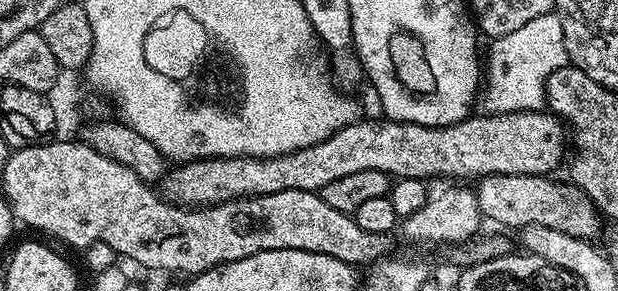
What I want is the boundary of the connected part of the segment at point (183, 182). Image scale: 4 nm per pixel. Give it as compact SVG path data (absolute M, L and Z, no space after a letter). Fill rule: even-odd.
M542 109L535 111L519 111L505 112L503 114L482 113L472 114L466 119L462 119L460 123L454 123L448 127L426 127L425 125L413 125L412 123L398 123L386 117L378 117L379 119L367 119L361 117L356 123L345 125L341 130L334 131L328 139L321 141L317 145L309 145L297 149L293 153L285 153L284 155L269 155L266 157L256 157L254 155L241 155L238 153L231 155L223 155L220 159L195 159L192 163L183 163L180 167L172 166L167 174L159 180L157 190L162 195L166 203L178 203L180 207L202 207L205 204L224 203L229 199L236 197L246 197L249 195L268 195L269 193L281 193L285 189L297 189L298 191L314 191L322 192L325 185L329 185L329 181L337 181L340 177L346 177L348 173L361 173L361 169L377 169L384 171L385 174L394 177L396 180L403 178L417 178L424 181L431 181L434 175L452 175L455 181L471 181L485 175L545 175L550 176L551 171L555 171L559 167L559 162L563 159L563 150L568 150L569 135L565 130L564 120L550 110Z

